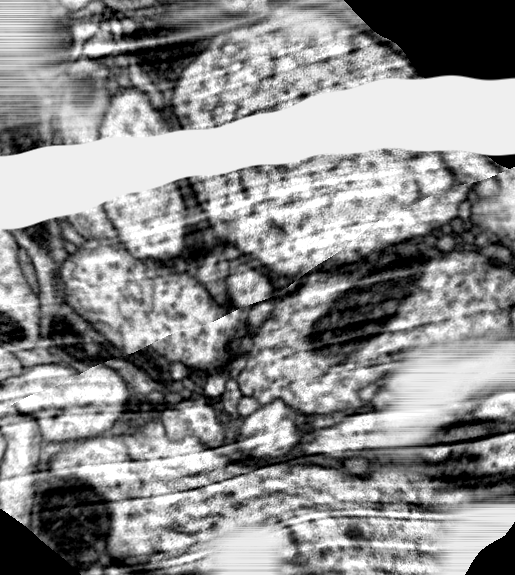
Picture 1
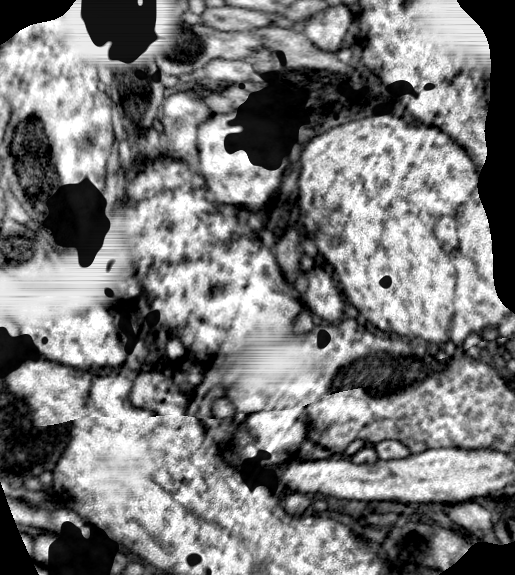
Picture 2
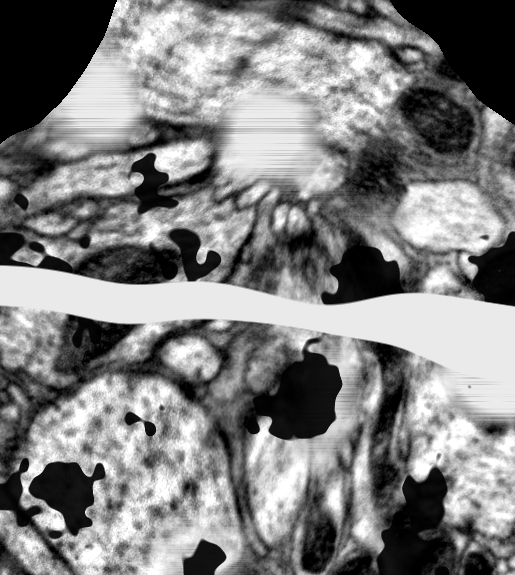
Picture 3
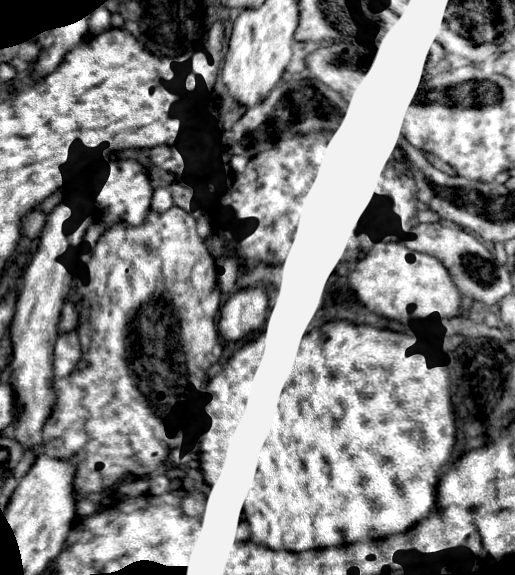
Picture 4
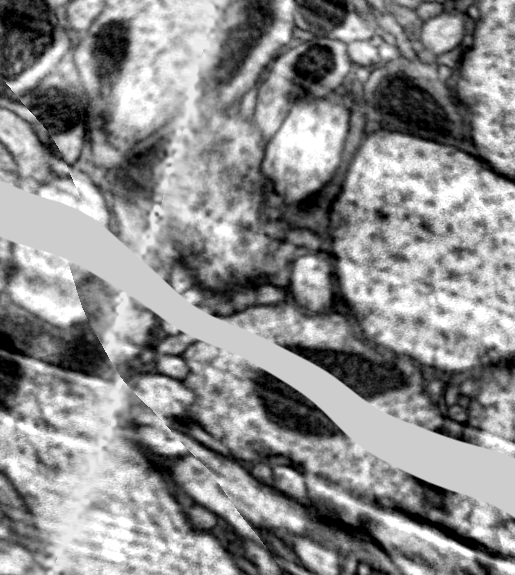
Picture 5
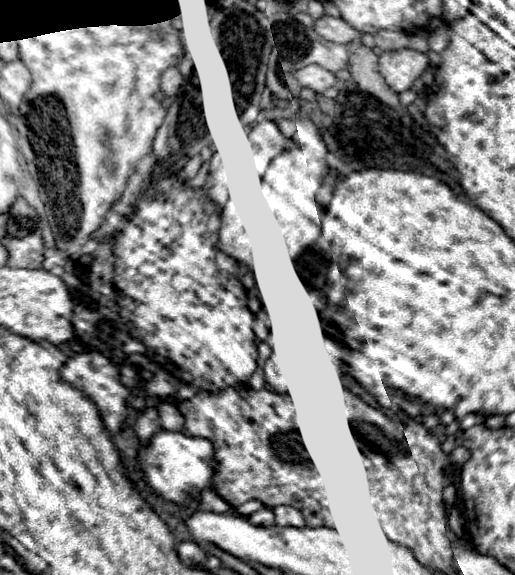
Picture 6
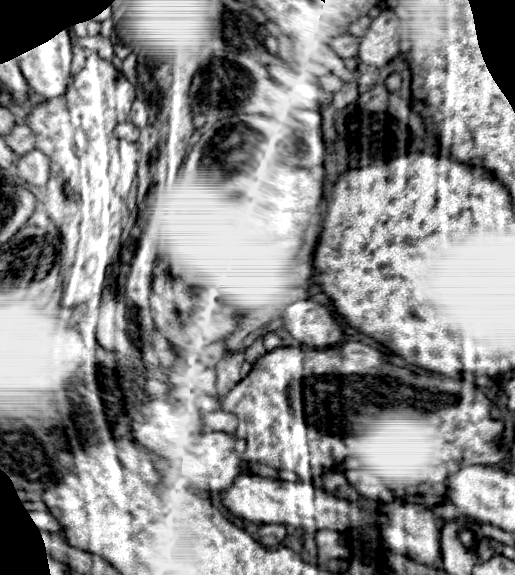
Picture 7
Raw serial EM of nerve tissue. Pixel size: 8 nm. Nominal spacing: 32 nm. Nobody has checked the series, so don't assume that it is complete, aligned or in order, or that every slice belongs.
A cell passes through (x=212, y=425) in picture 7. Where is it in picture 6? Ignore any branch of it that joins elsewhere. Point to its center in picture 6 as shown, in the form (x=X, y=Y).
(x=171, y=419)

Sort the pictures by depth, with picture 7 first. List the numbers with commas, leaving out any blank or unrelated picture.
7, 3, 5, 4, 1, 2, 6

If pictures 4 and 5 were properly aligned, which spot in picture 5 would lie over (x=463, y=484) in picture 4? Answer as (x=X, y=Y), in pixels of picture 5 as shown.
(x=500, y=152)

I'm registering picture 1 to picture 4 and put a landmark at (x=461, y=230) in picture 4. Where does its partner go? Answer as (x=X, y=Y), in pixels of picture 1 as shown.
(x=60, y=130)

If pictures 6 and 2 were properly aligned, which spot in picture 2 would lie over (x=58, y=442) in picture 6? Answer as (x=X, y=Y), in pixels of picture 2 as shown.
(x=168, y=452)

